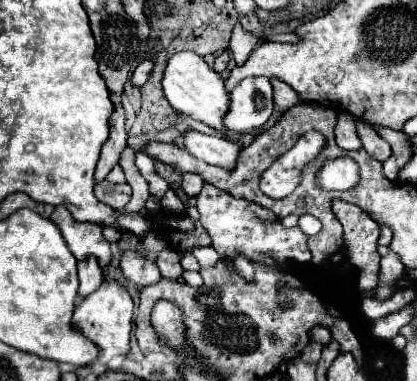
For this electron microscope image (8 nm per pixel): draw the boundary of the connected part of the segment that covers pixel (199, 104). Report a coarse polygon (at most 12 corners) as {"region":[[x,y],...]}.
{"region":[[176,53],[166,63],[168,103],[244,147],[256,131],[222,127],[224,81],[201,56]]}

